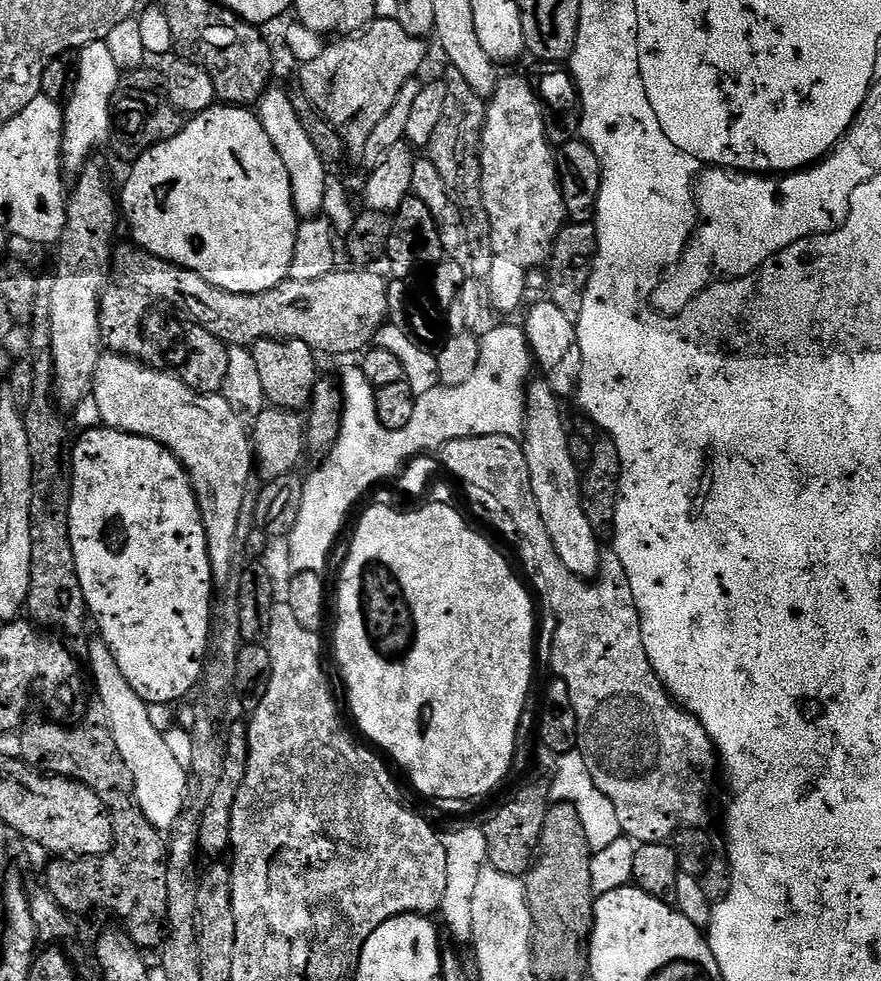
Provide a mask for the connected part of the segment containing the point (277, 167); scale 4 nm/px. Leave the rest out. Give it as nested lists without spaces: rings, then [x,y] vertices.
[[[213,106],[204,112],[195,113],[179,134],[135,157],[132,166],[124,180],[124,189],[119,189],[118,204],[122,209],[123,219],[124,216],[128,219],[128,228],[132,231],[131,239],[137,246],[186,270],[194,270],[194,274],[202,274],[206,282],[222,290],[230,290],[234,294],[262,294],[266,290],[274,290],[274,286],[289,279],[288,271],[294,258],[294,242],[298,227],[290,174],[286,174],[286,165],[282,163],[282,158],[278,158],[278,150],[274,150],[274,142],[270,142],[266,130],[262,130],[262,122],[255,111],[244,106]]]

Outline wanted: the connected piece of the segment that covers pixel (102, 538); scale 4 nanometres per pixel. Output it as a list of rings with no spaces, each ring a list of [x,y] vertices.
[[[95,426],[79,441],[75,441],[72,450],[72,497],[70,498],[70,542],[74,550],[74,562],[78,570],[78,582],[82,586],[82,594],[88,603],[88,611],[91,619],[96,619],[96,628],[98,631],[99,639],[106,642],[106,646],[110,650],[110,654],[114,654],[114,662],[118,662],[118,670],[122,670],[122,678],[126,678],[126,682],[130,682],[130,686],[134,686],[134,694],[138,694],[138,698],[142,698],[147,705],[152,704],[168,704],[175,705],[175,700],[180,700],[192,687],[201,683],[206,661],[210,655],[210,637],[214,631],[214,600],[212,604],[212,588],[214,589],[214,581],[212,578],[212,567],[210,566],[210,554],[206,546],[206,530],[202,522],[202,514],[200,507],[196,501],[196,495],[192,489],[192,483],[188,477],[188,472],[180,465],[179,458],[168,448],[163,448],[158,442],[154,442],[145,436],[135,436],[129,432],[119,432],[113,428],[105,428],[103,426]]]

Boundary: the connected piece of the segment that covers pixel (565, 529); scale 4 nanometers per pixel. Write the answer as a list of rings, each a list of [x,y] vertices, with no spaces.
[[[544,379],[529,383],[524,397],[524,434],[522,443],[526,454],[526,466],[530,466],[530,486],[534,490],[534,502],[538,502],[538,514],[546,522],[546,534],[562,558],[562,566],[576,576],[592,578],[600,571],[601,537],[590,526],[584,509],[582,472],[576,469],[572,448],[568,445],[568,428],[560,413],[561,397],[550,390]]]

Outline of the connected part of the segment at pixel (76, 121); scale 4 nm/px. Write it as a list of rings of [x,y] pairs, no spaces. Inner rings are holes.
[[[99,40],[79,49],[76,65],[76,85],[63,105],[64,154],[62,164],[69,173],[76,174],[93,159],[92,151],[109,143],[114,132],[112,99],[122,83],[122,70],[114,62],[107,42]]]

